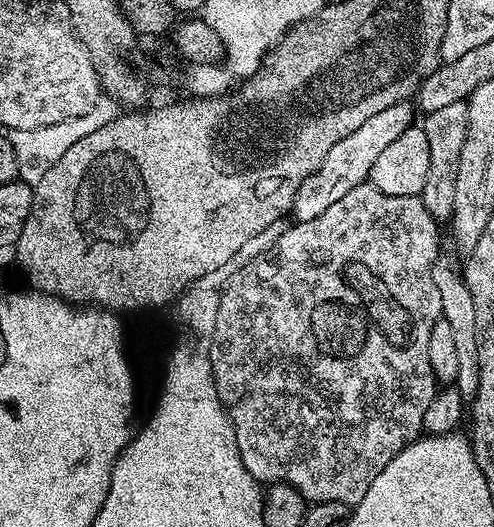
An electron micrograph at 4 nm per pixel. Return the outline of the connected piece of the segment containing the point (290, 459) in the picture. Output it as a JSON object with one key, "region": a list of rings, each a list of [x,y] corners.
{"region":[[[365,181],[354,189],[350,189],[350,193],[346,193],[346,197],[334,201],[334,205],[330,205],[330,209],[326,209],[326,213],[321,213],[320,216],[314,217],[314,221],[306,221],[305,223],[293,222],[291,226],[286,228],[268,248],[265,246],[261,249],[258,257],[254,257],[254,261],[250,261],[250,265],[242,265],[242,269],[238,269],[233,273],[228,284],[224,286],[224,290],[220,292],[218,317],[214,321],[214,329],[210,336],[212,344],[207,344],[206,347],[208,360],[212,366],[212,376],[216,382],[218,397],[224,403],[224,410],[227,411],[228,418],[232,420],[232,428],[236,434],[236,444],[240,450],[242,465],[257,483],[292,487],[293,490],[299,493],[301,499],[309,504],[347,503],[355,505],[362,501],[362,497],[366,497],[366,489],[370,489],[374,477],[378,477],[378,473],[382,473],[382,469],[386,469],[386,465],[390,465],[392,458],[421,434],[424,418],[426,417],[426,408],[429,407],[430,401],[434,401],[438,390],[438,380],[435,373],[430,369],[429,356],[430,329],[434,329],[436,322],[442,318],[442,297],[438,293],[438,285],[434,274],[438,267],[436,258],[440,255],[440,235],[436,232],[438,223],[426,209],[424,200],[420,195],[387,195],[378,190],[372,182]]]}

